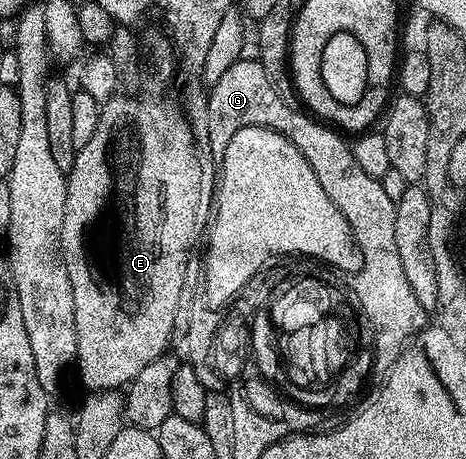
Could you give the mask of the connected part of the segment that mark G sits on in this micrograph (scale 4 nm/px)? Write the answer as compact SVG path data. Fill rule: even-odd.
M238 59L223 74L221 81L210 84L209 91L211 96L205 109L210 113L209 149L215 156L222 156L233 133L246 127L267 127L281 133L298 149L301 157L309 161L309 169L317 173L321 189L325 189L329 201L333 201L333 205L341 209L345 221L349 221L363 258L363 268L355 272L359 276L359 295L355 299L363 299L363 307L367 307L368 315L376 323L369 331L374 362L384 363L384 368L389 369L402 353L405 343L414 339L429 323L429 315L423 311L421 301L417 301L413 289L409 289L401 256L397 253L397 232L393 229L395 200L386 195L380 180L369 177L369 173L364 173L361 165L357 165L351 143L343 140L346 138L334 126L312 117L298 106L281 101L281 93L273 89L258 60Z

